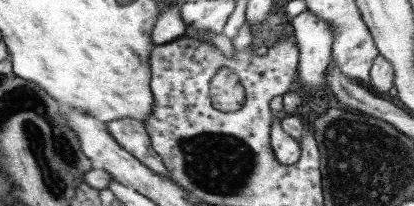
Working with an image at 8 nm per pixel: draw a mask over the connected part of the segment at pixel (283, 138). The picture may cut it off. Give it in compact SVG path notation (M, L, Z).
M273 111L273 122L270 131L270 145L274 150L276 159L285 166L289 166L299 160L301 147L287 132L283 131L281 120L287 116L285 112Z

